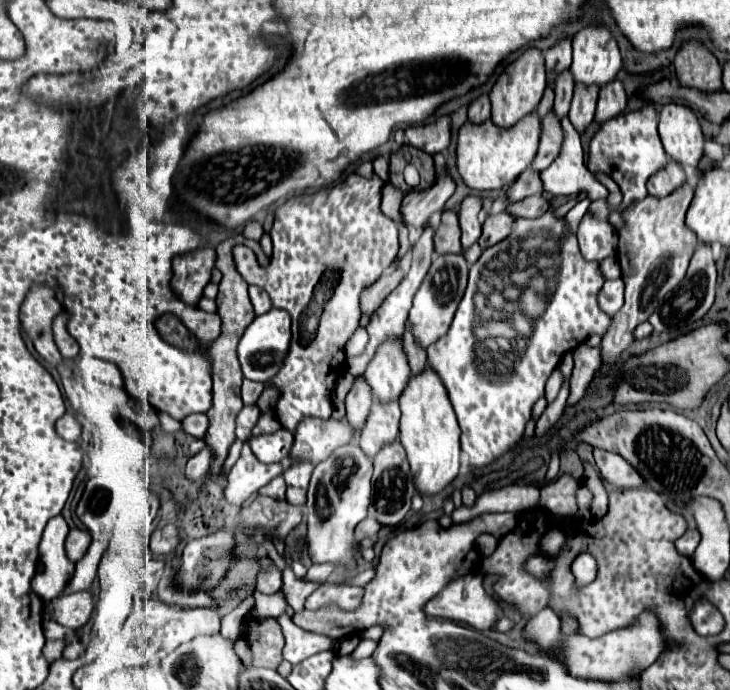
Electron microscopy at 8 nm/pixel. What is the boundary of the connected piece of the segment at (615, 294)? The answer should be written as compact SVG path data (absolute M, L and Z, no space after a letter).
M611 279L605 281L601 293L599 293L599 307L607 315L615 315L623 305L623 281L621 279Z

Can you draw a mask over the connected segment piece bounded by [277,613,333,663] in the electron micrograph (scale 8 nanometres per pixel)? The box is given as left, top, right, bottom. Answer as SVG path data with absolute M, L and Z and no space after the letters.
M287 613L277 617L277 623L281 625L281 631L285 635L285 649L283 649L283 657L289 663L299 663L315 653L333 649L333 639L325 637L325 635L317 635L317 633L309 633L303 631L301 627L297 627Z

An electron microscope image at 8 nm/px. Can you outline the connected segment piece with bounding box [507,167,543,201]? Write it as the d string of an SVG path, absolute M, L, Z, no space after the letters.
M525 169L525 173L521 173L521 177L517 177L517 181L509 187L507 195L509 195L509 201L521 201L523 197L529 197L529 195L537 195L543 191L543 185L541 185L541 177L539 173L533 173L533 169Z

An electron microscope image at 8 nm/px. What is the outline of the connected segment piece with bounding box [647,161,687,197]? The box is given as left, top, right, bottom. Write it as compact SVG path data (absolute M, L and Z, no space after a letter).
M667 161L665 169L661 173L655 173L651 179L649 179L649 195L655 195L655 197L665 197L669 195L673 189L677 189L683 181L685 181L685 169L681 165L673 165L673 161Z

